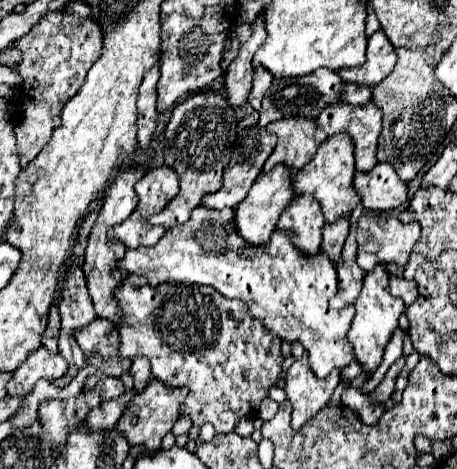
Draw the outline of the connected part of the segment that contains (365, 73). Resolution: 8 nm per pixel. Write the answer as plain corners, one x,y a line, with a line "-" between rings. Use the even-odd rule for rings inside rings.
378,30
368,38
368,52
366,62
360,68
342,68
338,76
344,82
354,82
360,86
374,88
378,82
382,82
396,66
396,52
392,44
388,42
386,34

